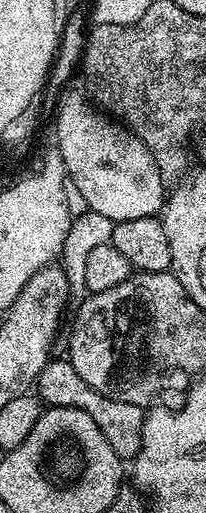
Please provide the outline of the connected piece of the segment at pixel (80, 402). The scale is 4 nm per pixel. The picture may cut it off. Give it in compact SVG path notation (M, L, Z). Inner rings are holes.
M49 360L39 373L37 391L39 390L40 396L47 401L46 405L79 410L89 421L97 424L97 428L101 428L105 440L109 440L109 444L113 444L113 452L117 452L119 459L134 459L141 444L144 407L125 404L121 400L113 400L109 396L101 396L101 392L89 388L89 384L85 384L85 380L81 380L81 376L77 376L77 368L73 368L71 361L55 361Z

